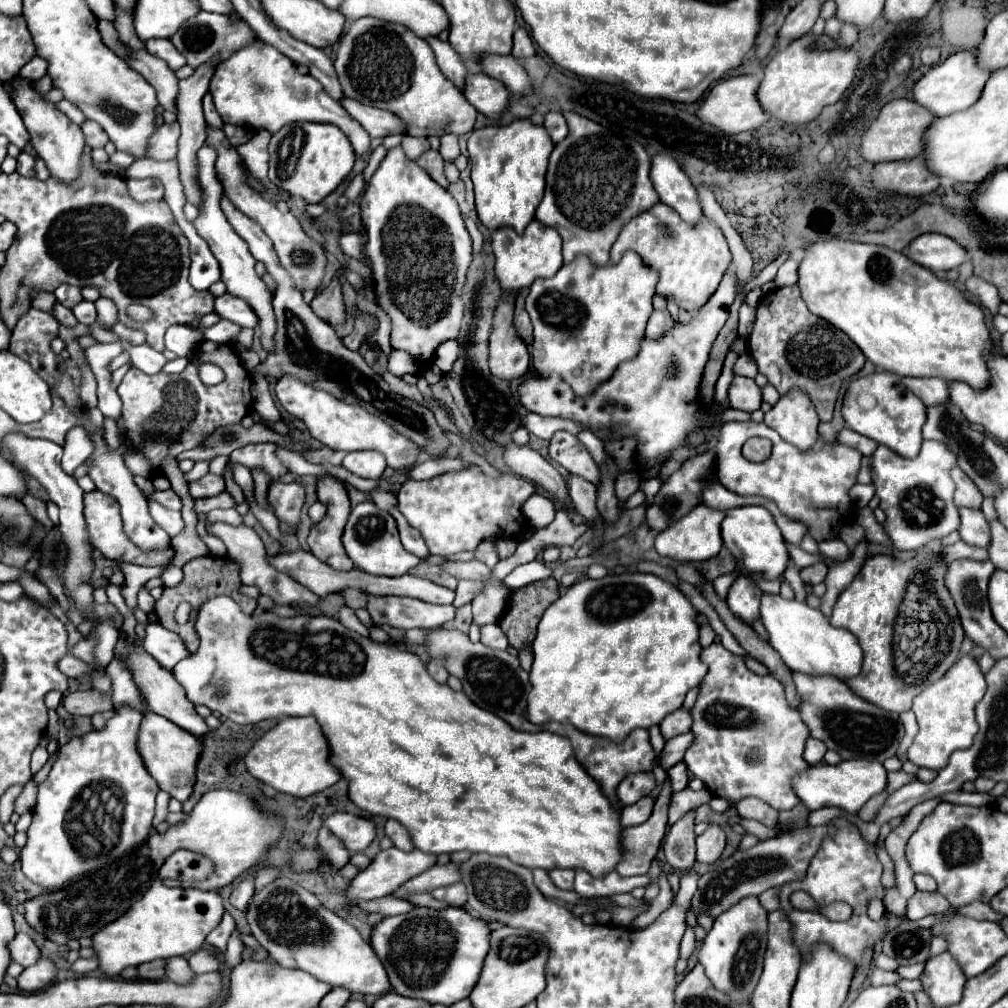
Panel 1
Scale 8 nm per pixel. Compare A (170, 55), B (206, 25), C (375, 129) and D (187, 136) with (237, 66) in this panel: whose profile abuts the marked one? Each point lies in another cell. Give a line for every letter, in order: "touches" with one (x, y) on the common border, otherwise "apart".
A: apart
B: touches (236, 52)
C: touches (355, 119)
D: touches (210, 79)

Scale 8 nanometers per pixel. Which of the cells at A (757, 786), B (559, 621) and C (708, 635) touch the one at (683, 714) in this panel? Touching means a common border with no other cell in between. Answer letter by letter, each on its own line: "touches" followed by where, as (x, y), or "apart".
A: touches (692, 720)
B: touches (669, 714)
C: apart

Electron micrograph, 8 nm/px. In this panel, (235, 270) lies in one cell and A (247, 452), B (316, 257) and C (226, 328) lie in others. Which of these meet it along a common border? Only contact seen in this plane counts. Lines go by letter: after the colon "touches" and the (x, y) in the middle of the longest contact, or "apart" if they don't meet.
A: apart
B: touches (214, 167)
C: apart

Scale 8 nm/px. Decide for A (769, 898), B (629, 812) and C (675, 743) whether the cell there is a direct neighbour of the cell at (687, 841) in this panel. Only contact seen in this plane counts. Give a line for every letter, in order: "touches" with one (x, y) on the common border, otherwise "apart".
A: apart
B: apart
C: apart

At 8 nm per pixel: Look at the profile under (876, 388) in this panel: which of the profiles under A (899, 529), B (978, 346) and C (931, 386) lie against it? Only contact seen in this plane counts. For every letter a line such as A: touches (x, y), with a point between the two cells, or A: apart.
A: touches (903, 455)
B: touches (890, 370)
C: touches (913, 392)

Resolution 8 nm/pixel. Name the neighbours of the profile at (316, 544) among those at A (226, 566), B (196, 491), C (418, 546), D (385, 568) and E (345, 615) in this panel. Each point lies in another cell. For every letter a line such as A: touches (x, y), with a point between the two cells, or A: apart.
A: apart
B: apart
C: apart
D: touches (342, 542)
E: apart

